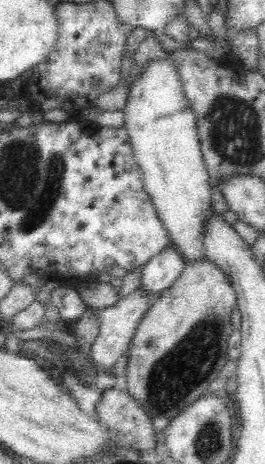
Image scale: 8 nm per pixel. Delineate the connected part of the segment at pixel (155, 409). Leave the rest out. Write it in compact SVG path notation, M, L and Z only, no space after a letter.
M208 257L188 260L180 276L168 288L158 292L158 298L140 322L129 346L124 388L150 413L150 418L164 414L172 419L196 399L211 391L213 381L219 378L220 372L231 359L228 356L228 342L233 332L233 311L238 304L238 293L234 289L230 273L220 263Z

